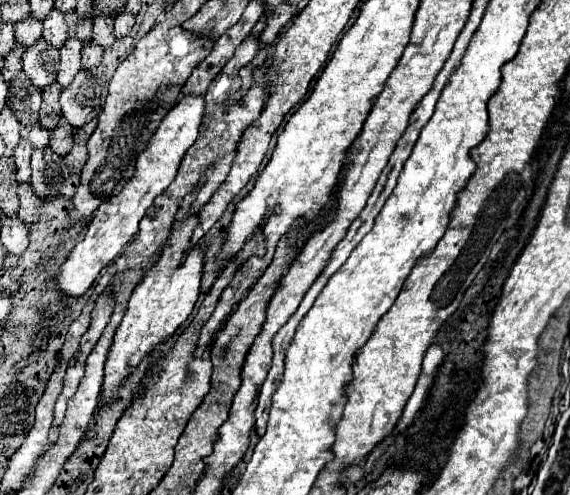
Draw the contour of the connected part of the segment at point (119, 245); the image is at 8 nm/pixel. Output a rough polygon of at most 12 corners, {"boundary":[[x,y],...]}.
{"boundary":[[183,96],[99,206],[59,268],[83,296],[121,254],[197,140],[201,96]]}

